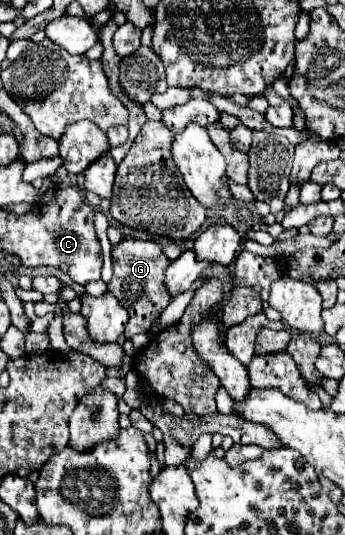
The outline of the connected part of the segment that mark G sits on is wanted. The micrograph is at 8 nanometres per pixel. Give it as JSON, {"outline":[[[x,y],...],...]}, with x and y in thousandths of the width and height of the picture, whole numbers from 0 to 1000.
{"outline":[[[359,445],[348,460],[325,467],[325,497],[330,512],[325,523],[313,527],[313,546],[325,546],[354,572],[365,572],[377,598],[365,606],[359,628],[383,632],[406,621],[429,621],[441,602],[464,591],[464,583],[487,572],[493,557],[470,527],[470,512],[493,486],[470,475],[464,456],[435,452],[435,449],[388,449],[388,445]]]}

